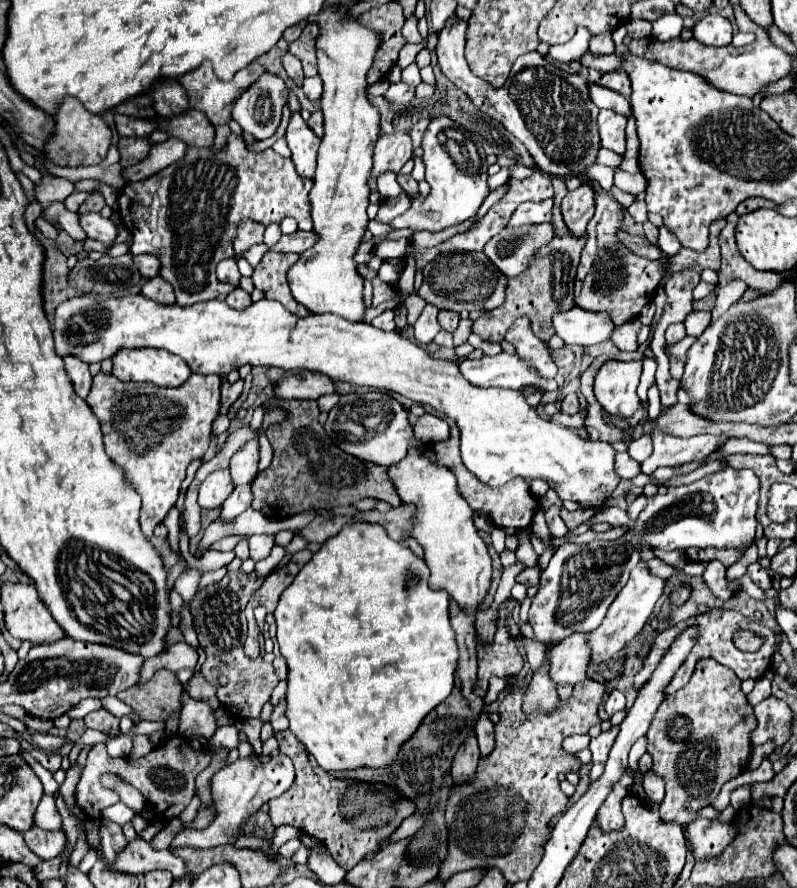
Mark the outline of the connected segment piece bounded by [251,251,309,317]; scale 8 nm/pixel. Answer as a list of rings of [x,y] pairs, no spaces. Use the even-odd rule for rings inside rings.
[[[269,251],[267,255],[263,255],[259,265],[255,267],[255,273],[251,279],[253,279],[255,287],[265,293],[267,299],[279,301],[293,315],[307,317],[309,311],[291,297],[291,291],[287,285],[287,271],[297,259],[299,259],[299,255],[295,255],[295,253]]]

